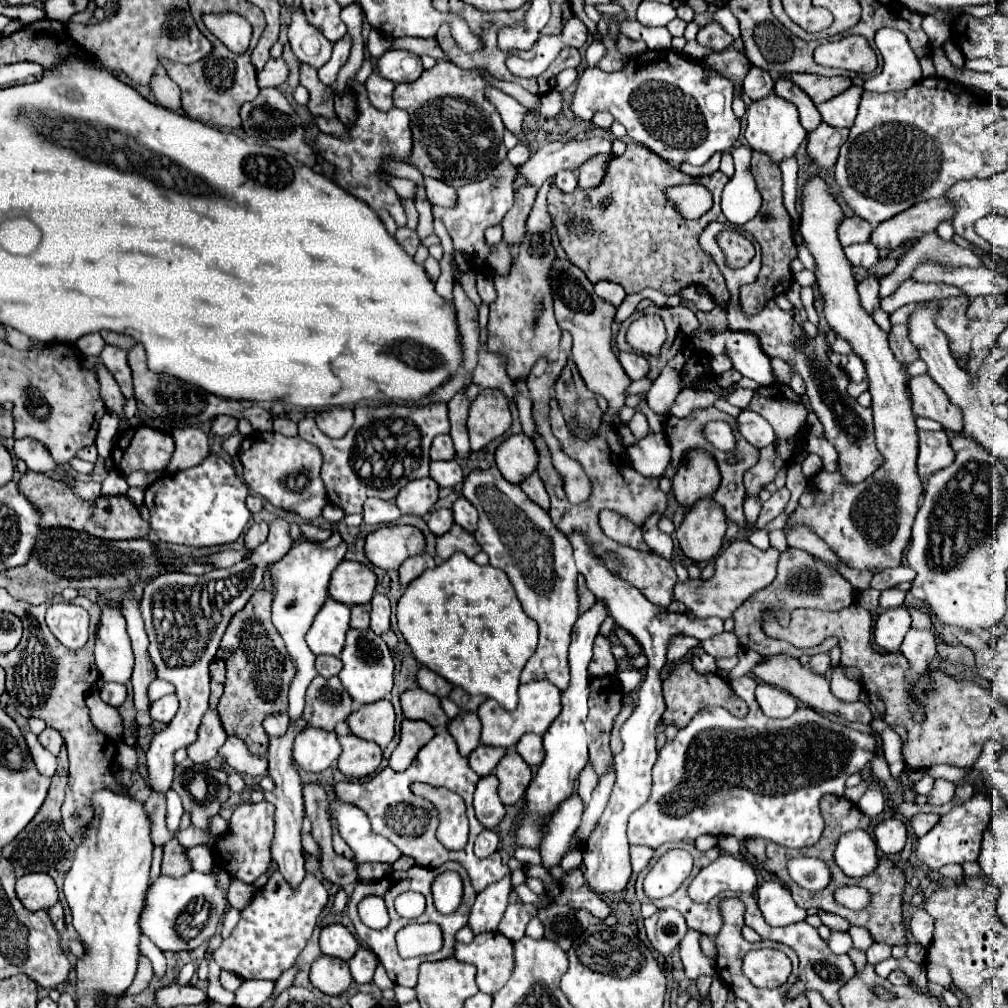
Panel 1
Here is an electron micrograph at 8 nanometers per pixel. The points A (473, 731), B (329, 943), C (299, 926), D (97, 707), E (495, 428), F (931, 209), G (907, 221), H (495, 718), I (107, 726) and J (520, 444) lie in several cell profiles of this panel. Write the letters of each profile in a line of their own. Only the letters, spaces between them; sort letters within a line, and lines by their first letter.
A
B
C
D I
E
F G
H
J

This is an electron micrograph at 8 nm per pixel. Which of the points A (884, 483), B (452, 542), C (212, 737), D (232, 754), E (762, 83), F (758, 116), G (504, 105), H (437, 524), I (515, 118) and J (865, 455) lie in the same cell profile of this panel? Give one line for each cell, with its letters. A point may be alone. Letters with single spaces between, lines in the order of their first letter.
A
B
C
D
E
F
G I
H
J

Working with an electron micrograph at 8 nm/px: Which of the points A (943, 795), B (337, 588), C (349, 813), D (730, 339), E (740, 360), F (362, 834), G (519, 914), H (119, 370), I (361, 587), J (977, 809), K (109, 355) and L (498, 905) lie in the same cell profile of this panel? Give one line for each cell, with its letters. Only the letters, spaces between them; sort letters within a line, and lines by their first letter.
A
B I
C F
D E
G
H K
J
L

